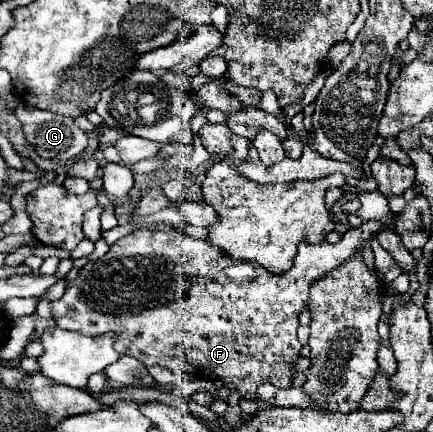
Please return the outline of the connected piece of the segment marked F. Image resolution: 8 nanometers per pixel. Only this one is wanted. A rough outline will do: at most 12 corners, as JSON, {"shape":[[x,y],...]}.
{"shape":[[135,230],[51,302],[145,366],[255,400],[291,386],[311,280],[377,236],[281,276]]}

